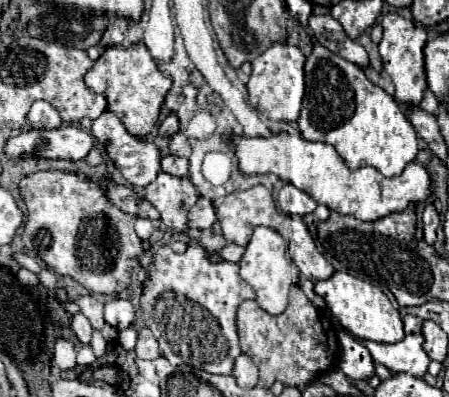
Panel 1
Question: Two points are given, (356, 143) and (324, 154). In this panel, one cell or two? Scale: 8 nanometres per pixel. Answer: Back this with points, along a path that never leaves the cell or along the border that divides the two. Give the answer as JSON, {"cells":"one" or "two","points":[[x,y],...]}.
{"cells":"two","points":[[300,134],[310,142],[326,142],[326,144],[336,148],[338,154],[344,159],[346,166],[352,170],[368,165],[373,166],[382,174]]}

